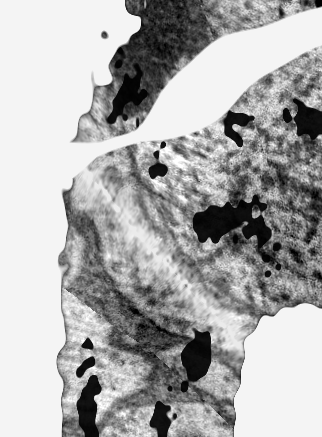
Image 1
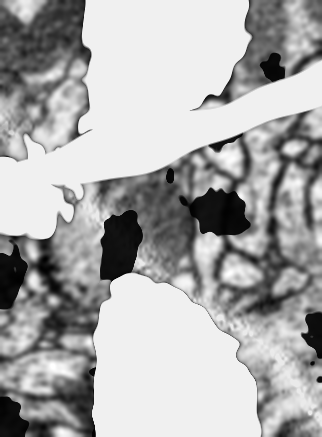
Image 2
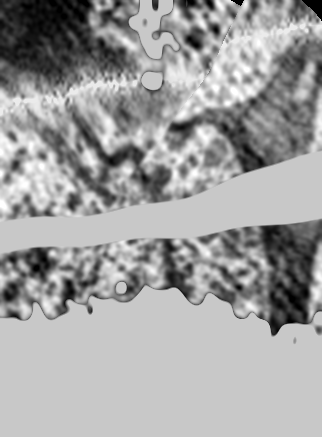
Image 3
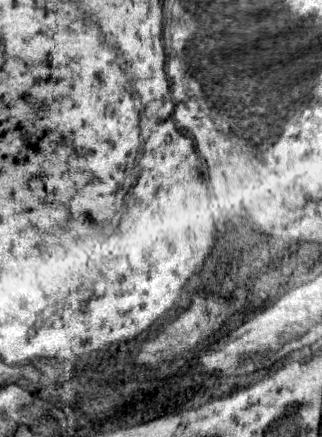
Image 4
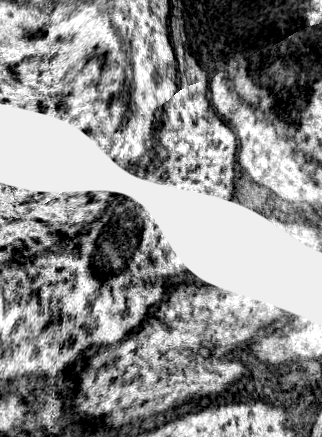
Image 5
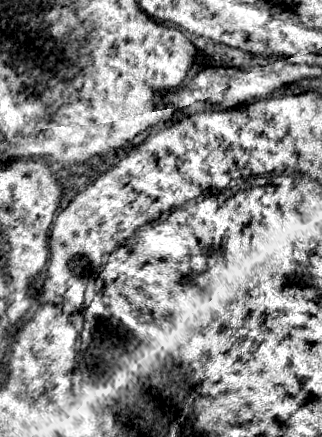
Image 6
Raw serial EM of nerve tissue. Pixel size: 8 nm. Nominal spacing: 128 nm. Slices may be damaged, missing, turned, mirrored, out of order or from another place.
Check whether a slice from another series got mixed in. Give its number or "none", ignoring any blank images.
2

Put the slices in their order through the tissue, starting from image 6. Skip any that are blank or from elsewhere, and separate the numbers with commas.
6, 1, 3, 4, 5

